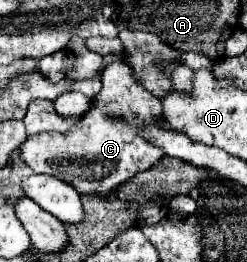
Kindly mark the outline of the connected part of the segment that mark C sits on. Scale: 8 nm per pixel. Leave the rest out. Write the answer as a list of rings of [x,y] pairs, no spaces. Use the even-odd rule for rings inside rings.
[[[116,61],[106,67],[102,75],[102,91],[94,97],[94,103],[78,123],[78,129],[66,133],[44,131],[42,135],[26,137],[26,141],[18,147],[20,161],[34,169],[34,173],[54,175],[70,183],[80,193],[98,191],[100,195],[106,195],[136,173],[150,169],[154,163],[166,157],[160,147],[138,135],[138,129],[144,127],[162,127],[160,119],[162,101],[150,95],[138,81],[134,81],[134,77],[130,77],[130,67],[126,67],[126,63]]]

